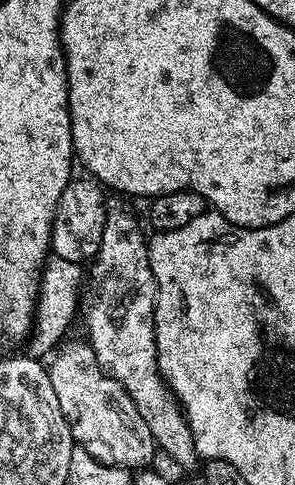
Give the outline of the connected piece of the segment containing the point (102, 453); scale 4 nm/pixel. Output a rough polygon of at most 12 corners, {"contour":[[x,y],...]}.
{"contour":[[90,346],[51,361],[76,444],[146,468],[153,433]]}

